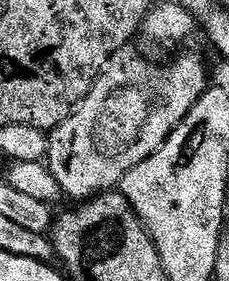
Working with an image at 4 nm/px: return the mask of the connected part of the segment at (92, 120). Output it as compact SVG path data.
M185 54L182 58L175 59L170 66L148 66L141 58L129 58L126 62L119 63L118 66L116 64L106 66L99 77L94 80L91 92L73 109L69 118L60 122L49 134L47 165L51 176L55 176L55 180L60 184L62 195L66 199L88 200L98 194L116 191L120 187L123 176L127 172L131 172L131 168L135 168L135 164L143 164L143 160L147 160L147 156L151 156L169 139L170 132L184 120L187 112L191 112L191 108L195 108L195 104L205 95L205 91L209 89L210 85L211 79L209 79L208 72L205 71L205 62L197 54Z

